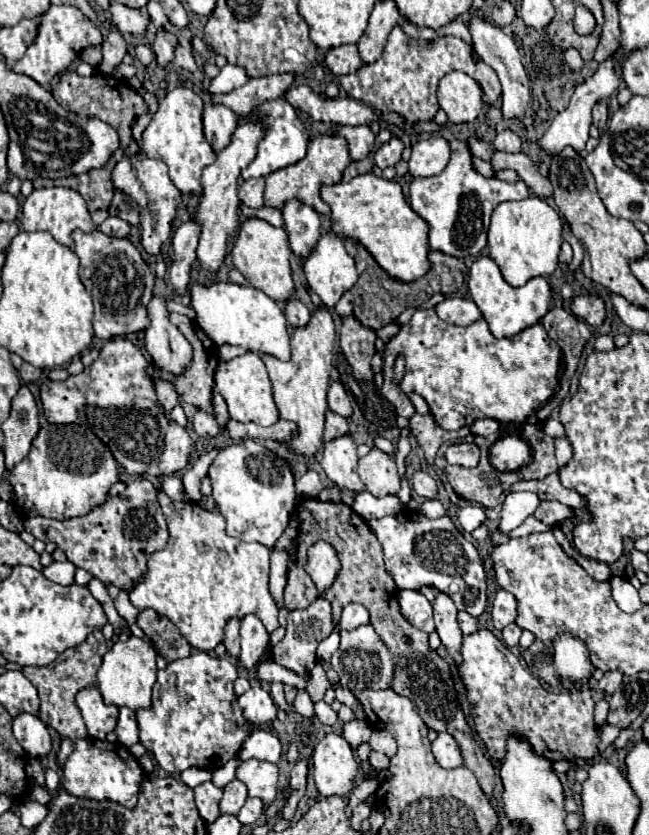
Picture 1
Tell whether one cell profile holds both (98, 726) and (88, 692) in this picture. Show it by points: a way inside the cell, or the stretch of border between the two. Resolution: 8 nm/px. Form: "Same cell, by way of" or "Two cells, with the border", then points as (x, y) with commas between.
Same cell, by way of (95, 724)

